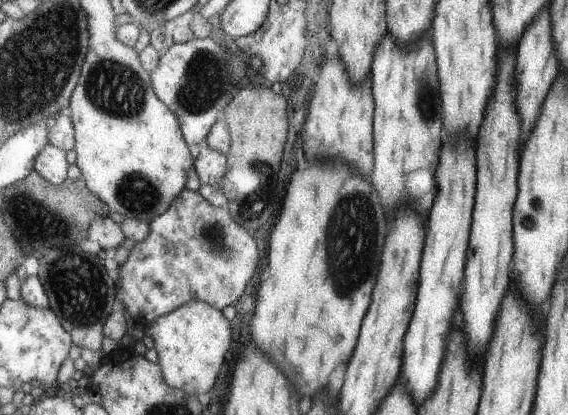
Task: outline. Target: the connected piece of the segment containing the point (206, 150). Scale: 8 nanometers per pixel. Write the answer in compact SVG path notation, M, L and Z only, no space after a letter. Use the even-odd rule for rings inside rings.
M202 144L198 147L195 156L195 170L200 178L200 184L217 185L221 183L227 172L226 154L213 150L209 145Z

